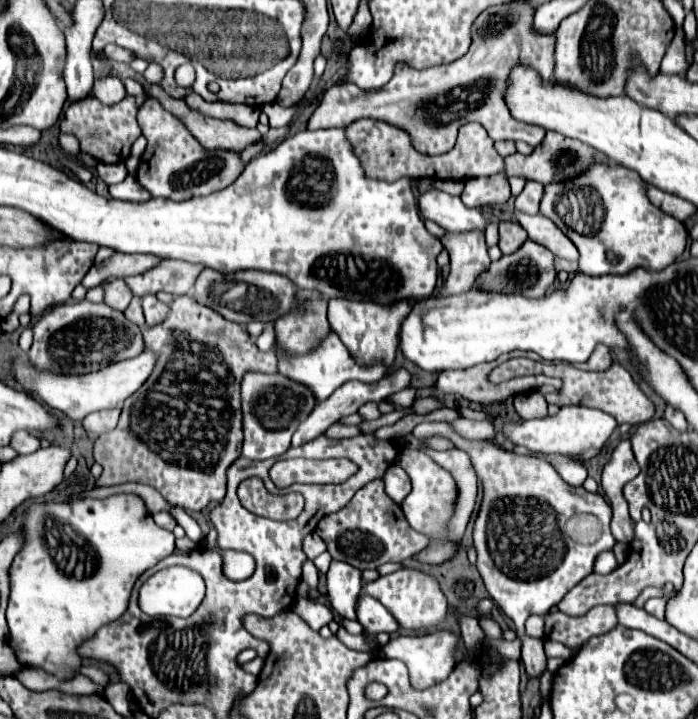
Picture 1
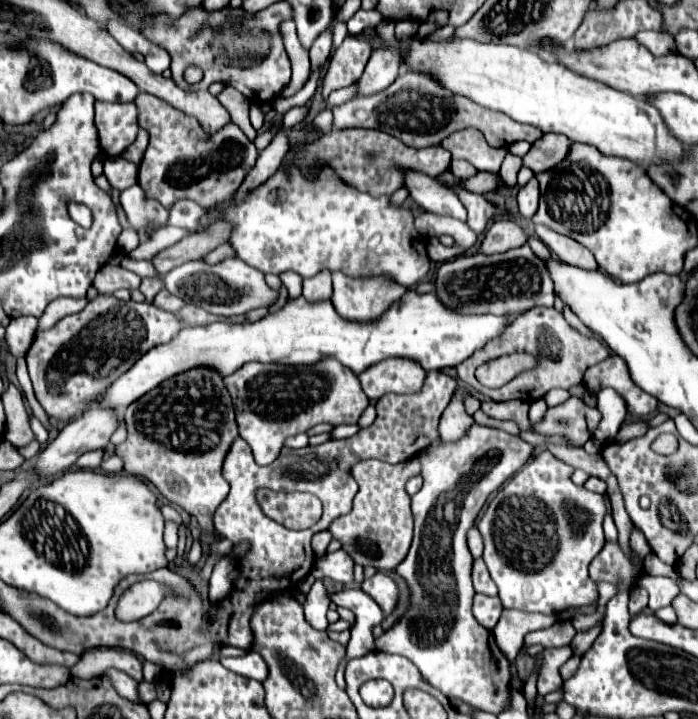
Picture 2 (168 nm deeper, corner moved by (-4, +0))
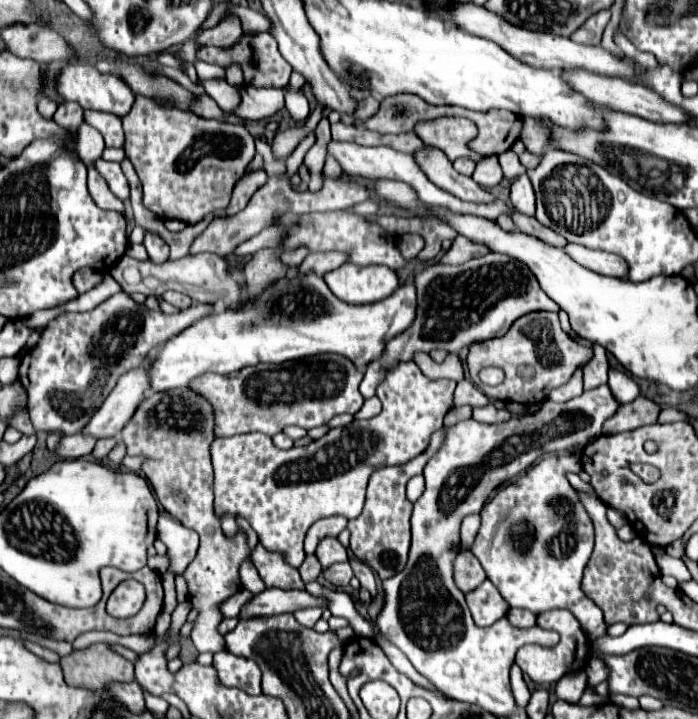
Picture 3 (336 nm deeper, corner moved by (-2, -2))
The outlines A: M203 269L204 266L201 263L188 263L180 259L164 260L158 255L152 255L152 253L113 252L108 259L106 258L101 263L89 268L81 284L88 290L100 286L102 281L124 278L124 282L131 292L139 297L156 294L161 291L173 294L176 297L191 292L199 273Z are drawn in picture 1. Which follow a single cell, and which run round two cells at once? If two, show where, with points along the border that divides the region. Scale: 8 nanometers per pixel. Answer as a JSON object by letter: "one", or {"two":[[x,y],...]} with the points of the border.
{"A":{"two":[[164,260],[143,272],[123,277]]}}

